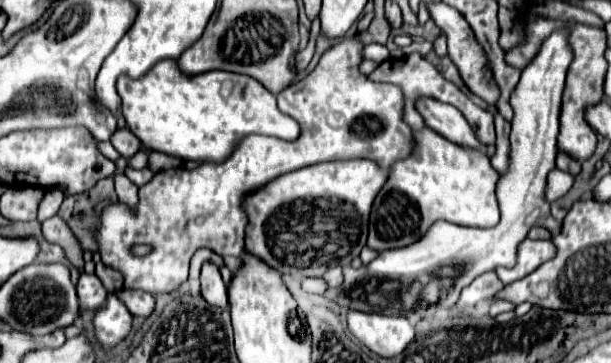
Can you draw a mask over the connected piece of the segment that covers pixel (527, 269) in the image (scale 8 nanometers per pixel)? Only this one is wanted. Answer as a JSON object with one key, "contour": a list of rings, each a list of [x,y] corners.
{"contour":[[[525,239],[521,245],[519,245],[519,257],[517,257],[517,263],[513,269],[495,269],[499,279],[507,285],[507,283],[513,283],[517,279],[523,279],[525,275],[533,273],[539,265],[543,265],[545,261],[553,259],[557,253],[557,247],[553,245],[553,241],[533,241],[533,239]]]}

